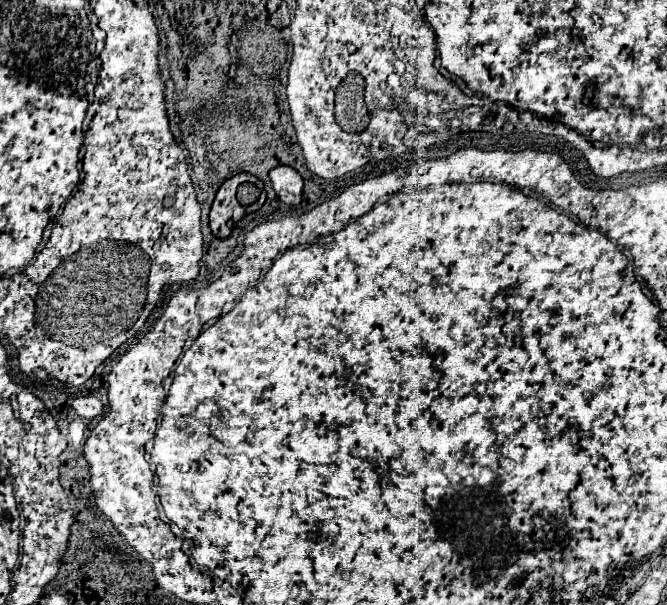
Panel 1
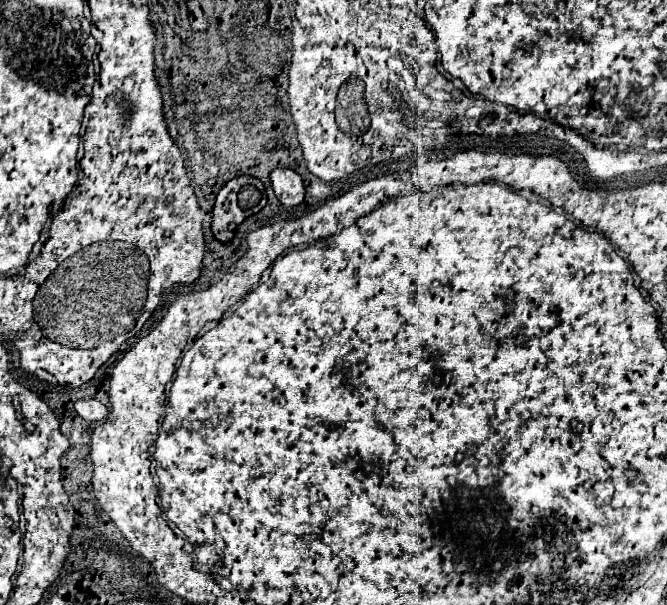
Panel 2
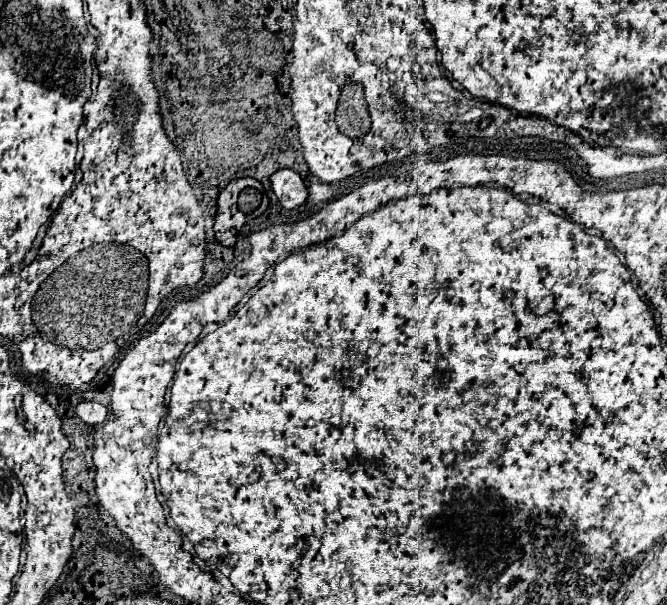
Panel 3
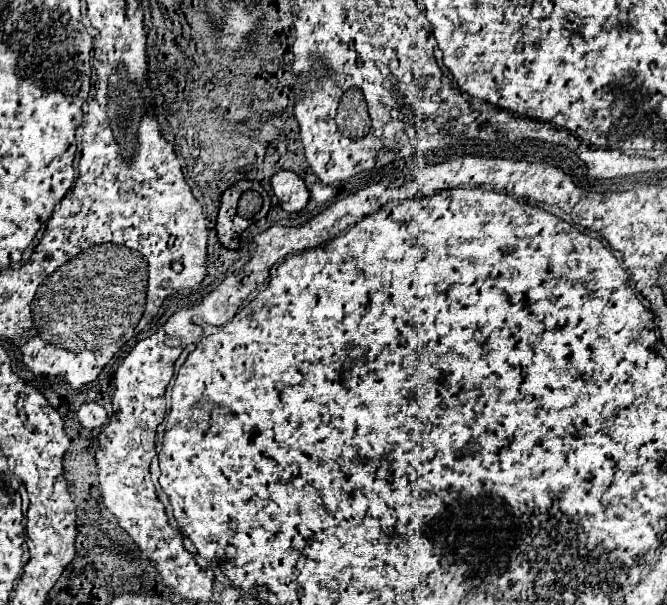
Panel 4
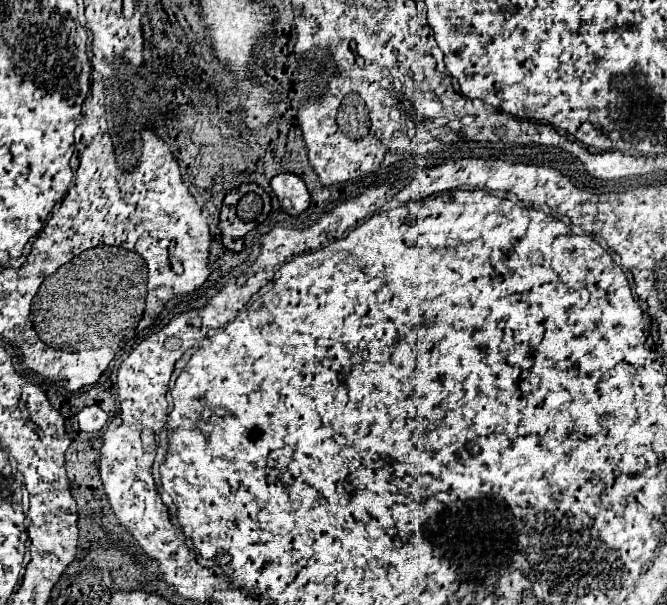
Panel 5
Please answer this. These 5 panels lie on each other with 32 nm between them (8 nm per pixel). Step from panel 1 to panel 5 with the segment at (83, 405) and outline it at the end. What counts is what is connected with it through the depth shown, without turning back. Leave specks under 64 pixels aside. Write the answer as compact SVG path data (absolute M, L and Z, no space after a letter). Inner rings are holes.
M88 406L88 408L84 408L78 414L80 430L86 432L86 434L100 432L106 426L106 420L108 420L108 416L106 416L106 412L100 406Z

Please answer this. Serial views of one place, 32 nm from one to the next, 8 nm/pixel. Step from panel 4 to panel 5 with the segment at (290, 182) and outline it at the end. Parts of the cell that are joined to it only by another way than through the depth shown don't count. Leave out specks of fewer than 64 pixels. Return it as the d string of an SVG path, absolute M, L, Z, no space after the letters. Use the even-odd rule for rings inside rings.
M278 174L272 180L272 190L278 196L280 208L290 216L298 216L310 206L310 194L306 190L306 184L294 174Z

